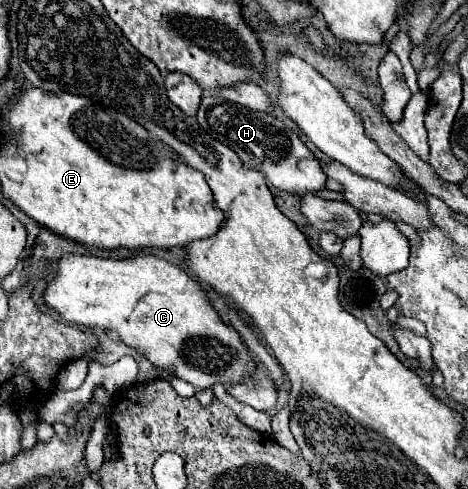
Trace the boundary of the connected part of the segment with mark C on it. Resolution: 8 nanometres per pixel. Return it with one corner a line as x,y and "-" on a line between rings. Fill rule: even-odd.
63,254
63,258
57,262
53,278
47,282
43,302
61,314
61,318
69,324
105,330
109,336
145,356
153,366
173,372
177,378
193,384
197,390
211,388
215,382
231,384
235,380
243,380
255,368
253,358
245,350
239,334
231,326
223,324
219,314
207,302
201,286
185,270
151,254
131,258

